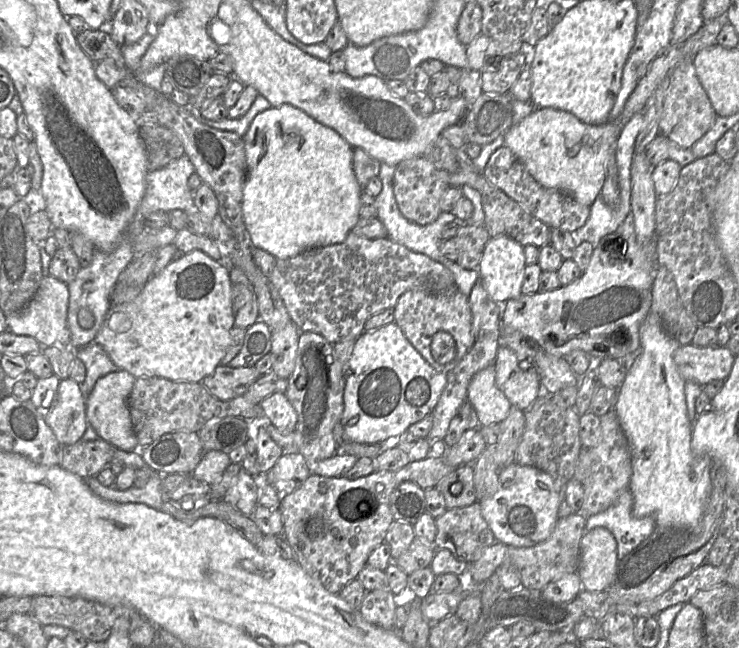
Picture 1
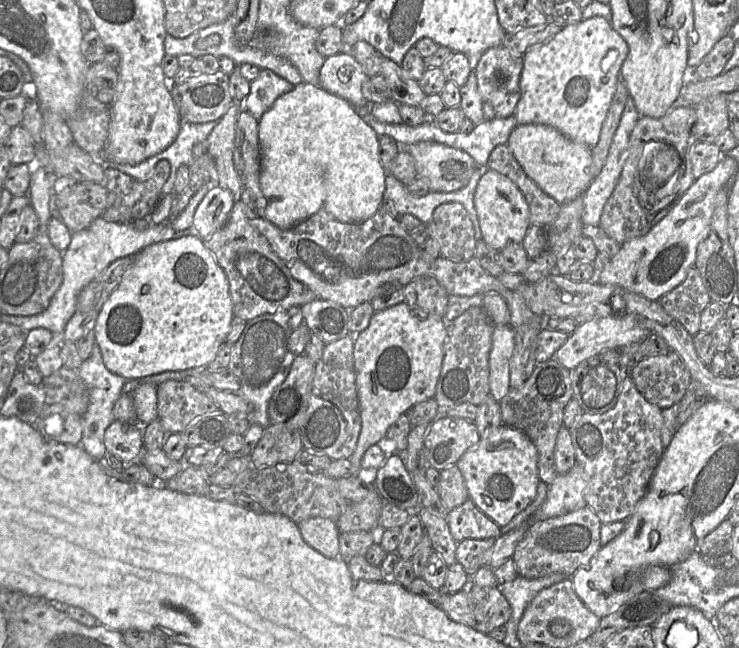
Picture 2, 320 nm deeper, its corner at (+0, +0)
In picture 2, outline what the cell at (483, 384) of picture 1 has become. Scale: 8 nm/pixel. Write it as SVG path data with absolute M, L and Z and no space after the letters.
M495 325L489 353L490 395L501 401L510 390L510 359L514 350L514 329L509 325Z

